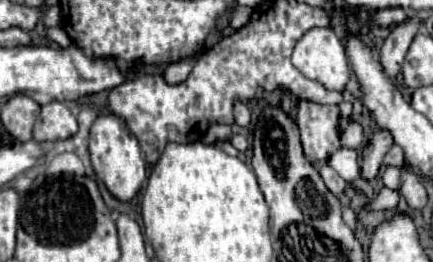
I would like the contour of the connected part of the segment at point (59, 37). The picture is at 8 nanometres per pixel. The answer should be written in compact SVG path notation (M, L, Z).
M52 27L48 29L47 36L50 40L57 43L61 48L65 48L65 46L69 46L69 44L71 44L69 36L61 27Z

